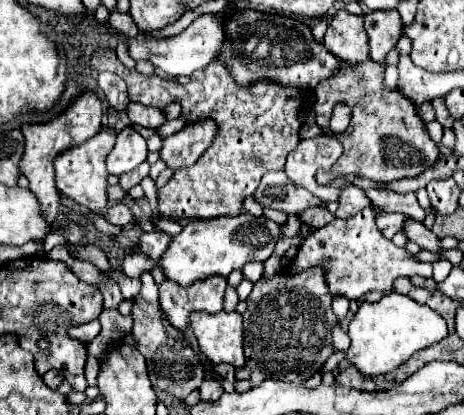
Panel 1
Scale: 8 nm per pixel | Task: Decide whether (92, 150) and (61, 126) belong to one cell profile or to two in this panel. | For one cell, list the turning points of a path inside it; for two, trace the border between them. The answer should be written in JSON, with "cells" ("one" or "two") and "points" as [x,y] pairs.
{"cells":"two","points":[[59,193],[55,183],[54,158],[61,151],[66,151],[68,148],[83,144],[86,140],[93,138],[103,127]]}

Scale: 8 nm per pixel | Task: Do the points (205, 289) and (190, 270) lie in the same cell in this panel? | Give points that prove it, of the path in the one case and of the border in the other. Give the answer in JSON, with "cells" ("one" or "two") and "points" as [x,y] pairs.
{"cells":"two","points":[[163,271],[163,275],[166,275],[167,279],[173,280],[183,287],[190,287],[193,283],[205,280],[210,276],[220,275],[227,278]]}

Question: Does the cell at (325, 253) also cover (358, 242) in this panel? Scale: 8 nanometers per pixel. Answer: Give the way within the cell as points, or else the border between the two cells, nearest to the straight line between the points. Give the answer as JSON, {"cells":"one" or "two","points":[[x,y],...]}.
{"cells":"one","points":[[338,240]]}

